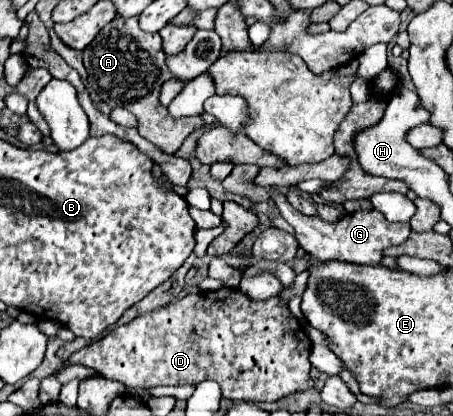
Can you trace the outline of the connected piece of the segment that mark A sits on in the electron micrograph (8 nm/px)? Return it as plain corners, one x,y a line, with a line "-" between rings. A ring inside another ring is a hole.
116,16
110,24
106,24
98,36
84,48
84,66
88,70
88,86
96,88
100,98
110,106
122,106
138,118
138,132
150,140
160,150
172,154
176,152
184,138
204,126
200,116
190,118
172,118
168,110
160,104
158,92
162,82
170,80
170,72
166,72
164,64
162,38
156,32
144,32
138,26
138,16
122,18

